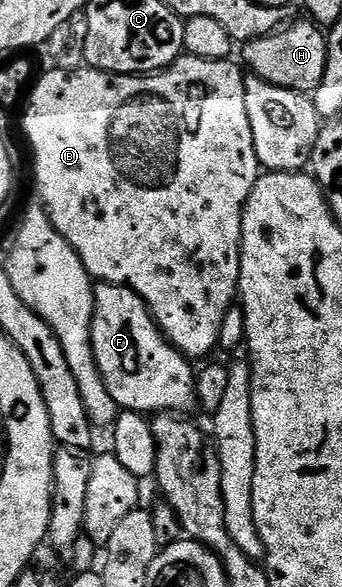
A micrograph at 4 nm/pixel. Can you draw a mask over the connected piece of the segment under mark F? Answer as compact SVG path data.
M103 281L95 284L92 293L92 352L96 358L96 364L100 370L102 381L106 385L106 389L110 393L110 397L114 397L117 408L126 411L138 411L141 413L188 413L188 410L196 403L196 375L192 372L193 364L183 355L182 352L177 351L171 343L164 337L163 331L156 325L155 319L148 311L148 307L144 302L136 296L135 291L131 291L129 287L119 287L113 283L105 283Z

